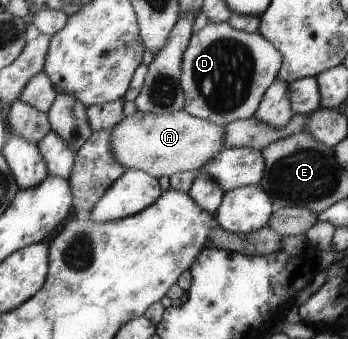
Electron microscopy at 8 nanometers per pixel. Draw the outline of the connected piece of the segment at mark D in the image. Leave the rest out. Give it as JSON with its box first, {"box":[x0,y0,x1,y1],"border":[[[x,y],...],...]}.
{"box":[180,21,283,126],"border":[[[227,21],[214,24],[208,22],[203,29],[193,33],[182,57],[180,87],[184,91],[184,110],[196,118],[225,126],[241,118],[253,118],[261,100],[275,83],[283,65],[283,55],[259,32],[244,32],[233,29]]]}

